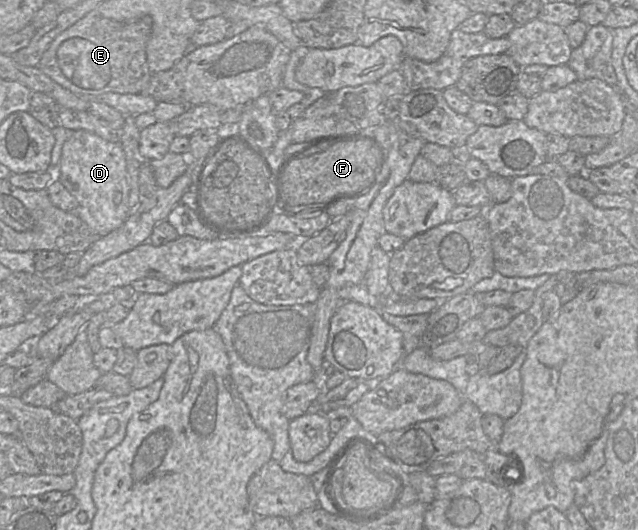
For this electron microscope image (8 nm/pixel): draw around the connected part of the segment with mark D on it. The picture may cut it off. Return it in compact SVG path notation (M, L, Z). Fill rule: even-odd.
M78 130L64 143L56 179L77 199L76 214L99 237L120 228L129 216L129 174L124 149L120 142L107 141L96 134Z

